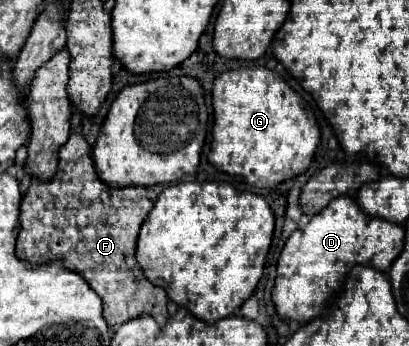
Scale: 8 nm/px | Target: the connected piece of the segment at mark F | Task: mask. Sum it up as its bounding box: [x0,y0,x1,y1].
[16,133,168,327]

